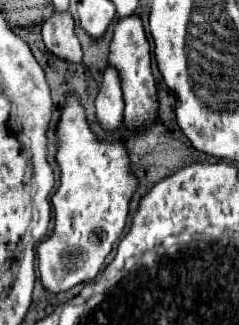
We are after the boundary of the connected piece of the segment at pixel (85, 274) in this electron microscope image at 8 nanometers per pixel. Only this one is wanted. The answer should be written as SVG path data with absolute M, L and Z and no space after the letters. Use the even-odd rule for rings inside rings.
M67 95L67 103L61 107L57 139L61 174L59 189L51 197L55 229L49 239L37 247L41 283L53 293L67 291L83 281L93 281L99 275L115 239L119 239L127 223L129 201L139 183L129 173L131 167L123 143L97 141L85 121L81 103L73 95ZM85 131L89 131L89 135L85 135Z

